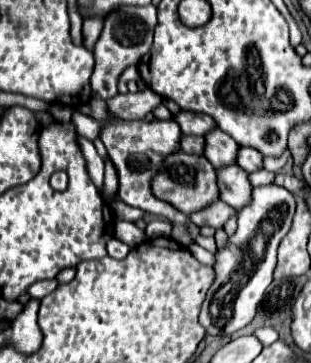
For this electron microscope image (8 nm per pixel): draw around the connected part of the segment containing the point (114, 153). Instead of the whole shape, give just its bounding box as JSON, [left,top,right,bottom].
[90,98,187,241]

